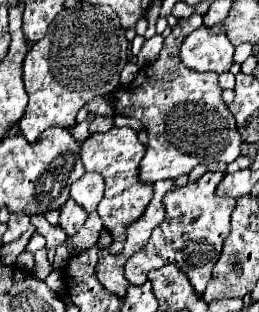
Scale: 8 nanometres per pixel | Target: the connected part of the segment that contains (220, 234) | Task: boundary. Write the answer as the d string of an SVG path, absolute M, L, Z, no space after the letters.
M206 172L200 180L188 182L182 188L174 188L164 198L166 218L152 232L148 244L128 258L126 262L126 278L130 284L144 284L146 274L152 268L162 268L166 264L176 264L192 282L194 290L202 296L210 276L212 266L216 264L216 256L220 256L222 242L230 232L230 214L234 208L234 198L216 196L216 186L222 180L224 172Z

